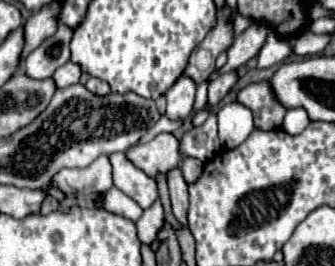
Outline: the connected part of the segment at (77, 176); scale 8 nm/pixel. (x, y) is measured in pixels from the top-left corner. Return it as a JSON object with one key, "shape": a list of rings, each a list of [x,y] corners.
{"shape":[[[97,157],[89,167],[67,167],[53,175],[53,187],[67,195],[93,195],[105,193],[113,187],[109,157]]]}

